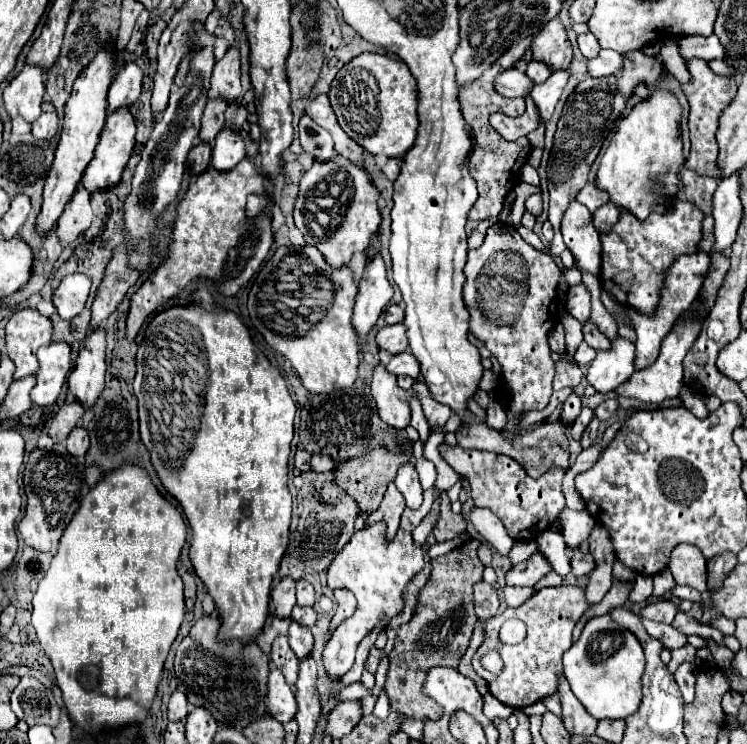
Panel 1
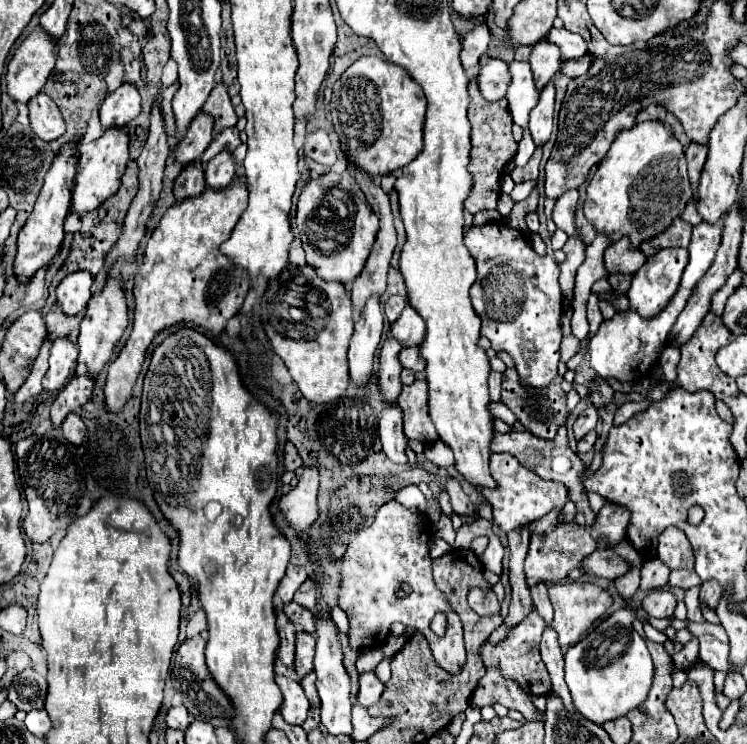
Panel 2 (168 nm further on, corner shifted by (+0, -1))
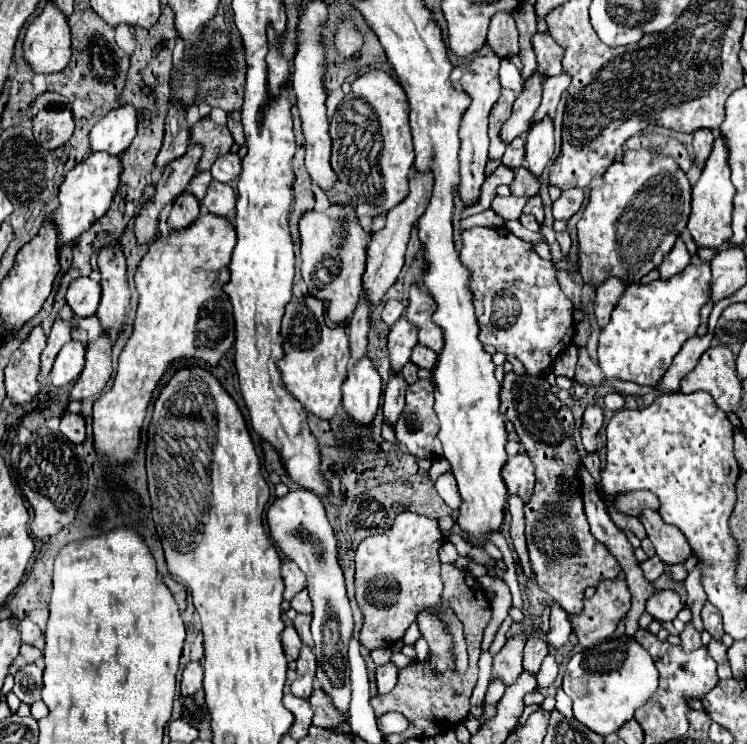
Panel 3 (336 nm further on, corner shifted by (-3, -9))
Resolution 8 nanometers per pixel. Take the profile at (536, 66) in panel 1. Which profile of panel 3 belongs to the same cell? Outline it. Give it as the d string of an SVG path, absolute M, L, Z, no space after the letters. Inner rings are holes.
M507 58L501 60L501 70L499 70L499 80L501 80L501 86L503 88L509 88L513 90L515 94L521 94L523 92L523 76L521 76L521 70Z

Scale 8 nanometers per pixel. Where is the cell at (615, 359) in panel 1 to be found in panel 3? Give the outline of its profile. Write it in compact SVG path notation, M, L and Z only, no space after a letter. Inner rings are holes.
M699 254L691 256L691 264L677 278L671 278L667 282L655 280L647 286L633 284L631 288L625 290L619 304L615 306L611 314L611 322L605 328L601 328L599 348L597 348L599 368L603 370L607 378L619 378L619 380L635 382L641 386L655 386L657 380L671 366L673 356L681 350L685 340L697 332L701 324L701 308L709 300L711 300L711 264L701 260Z

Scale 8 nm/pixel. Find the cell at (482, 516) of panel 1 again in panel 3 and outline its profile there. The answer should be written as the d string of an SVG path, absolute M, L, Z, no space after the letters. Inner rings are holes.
M451 472L439 476L437 482L435 482L435 488L437 488L439 496L445 500L445 504L447 504L451 510L459 510L459 508L461 508L459 490L457 490L457 486L455 486L455 478L453 478Z

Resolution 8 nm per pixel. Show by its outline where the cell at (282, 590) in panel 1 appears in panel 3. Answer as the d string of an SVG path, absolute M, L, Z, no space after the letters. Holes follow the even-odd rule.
M283 562L283 568L281 568L281 574L283 574L283 582L285 582L285 592L283 592L283 598L287 602L293 600L295 594L299 594L305 586L307 586L307 580L305 580L305 574L291 562Z

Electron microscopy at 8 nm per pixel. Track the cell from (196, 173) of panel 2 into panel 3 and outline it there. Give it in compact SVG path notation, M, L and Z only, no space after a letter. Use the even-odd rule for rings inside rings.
M183 192L177 196L177 200L173 202L173 210L169 214L169 228L185 228L189 226L197 216L199 216L199 208L201 208L201 200L197 200L191 192Z

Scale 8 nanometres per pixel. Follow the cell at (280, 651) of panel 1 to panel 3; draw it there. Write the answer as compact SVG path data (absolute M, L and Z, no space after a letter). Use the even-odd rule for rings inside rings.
M287 624L287 628L283 630L281 634L281 642L283 642L283 648L285 648L285 654L289 660L297 660L299 656L299 650L301 650L301 638L297 634L297 630L293 628L293 624Z

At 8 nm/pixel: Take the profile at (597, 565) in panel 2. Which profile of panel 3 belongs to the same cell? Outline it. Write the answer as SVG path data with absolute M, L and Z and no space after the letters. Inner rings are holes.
M653 556L653 558L647 558L645 562L639 562L639 566L641 566L641 570L643 570L643 576L645 576L649 582L657 580L657 578L665 572L665 564L659 560L659 556Z

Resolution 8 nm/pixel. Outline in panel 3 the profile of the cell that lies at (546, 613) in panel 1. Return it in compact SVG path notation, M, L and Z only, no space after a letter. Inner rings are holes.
M625 580L599 582L591 598L583 598L583 610L579 614L569 614L573 632L577 634L581 648L591 648L605 638L609 638L619 620L629 610L631 594Z

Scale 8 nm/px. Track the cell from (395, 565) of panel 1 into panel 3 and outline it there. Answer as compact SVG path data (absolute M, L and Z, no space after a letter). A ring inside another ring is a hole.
M401 512L389 530L385 530L383 534L375 534L371 538L365 538L357 546L357 550L355 550L355 600L363 612L363 626L359 632L359 642L369 652L373 652L377 648L391 648L405 634L405 630L415 622L417 614L423 610L429 610L431 614L435 614L443 622L445 632L453 638L455 670L459 674L465 674L469 656L467 656L467 642L463 636L463 624L443 604L443 596L441 596L443 582L439 578L441 562L439 562L439 554L437 554L441 544L443 544L443 534L441 534L435 518L421 516L415 512Z

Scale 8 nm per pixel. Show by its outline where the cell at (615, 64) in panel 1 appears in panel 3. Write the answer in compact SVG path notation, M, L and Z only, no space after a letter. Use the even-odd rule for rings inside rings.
M565 72L559 74L559 76L551 76L551 78L547 78L547 80L543 82L543 102L541 102L539 110L535 112L533 122L545 118L547 114L549 114L549 116L555 114L557 102L559 102L559 98L561 98L561 94L569 88L569 84L571 84L571 76L565 74Z

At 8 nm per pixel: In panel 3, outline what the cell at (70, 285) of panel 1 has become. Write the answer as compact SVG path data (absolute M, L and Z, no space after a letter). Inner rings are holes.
M77 278L75 282L71 282L71 286L65 294L67 304L79 318L93 316L99 306L99 298L101 298L99 282L91 280L91 278Z

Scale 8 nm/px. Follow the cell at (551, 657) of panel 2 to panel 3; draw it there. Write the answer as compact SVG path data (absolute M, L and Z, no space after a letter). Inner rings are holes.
M553 602L553 608L551 608L551 626L549 626L549 632L547 632L547 642L555 650L559 650L559 648L563 648L569 642L569 634L571 634L571 626L567 622L565 610L557 602Z

